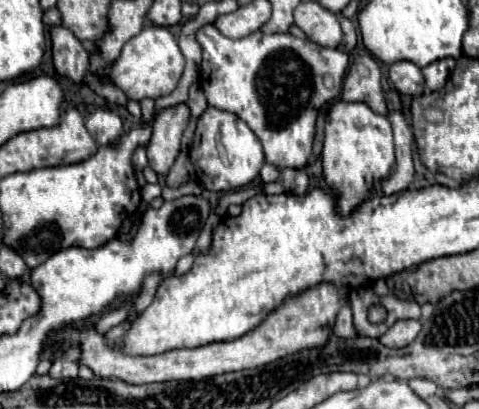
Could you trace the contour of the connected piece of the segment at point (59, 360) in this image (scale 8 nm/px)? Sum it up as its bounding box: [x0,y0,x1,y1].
[49,346,79,380]

